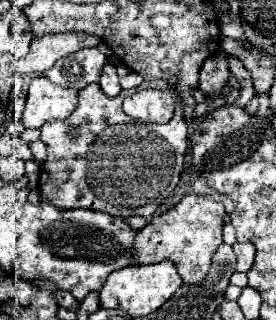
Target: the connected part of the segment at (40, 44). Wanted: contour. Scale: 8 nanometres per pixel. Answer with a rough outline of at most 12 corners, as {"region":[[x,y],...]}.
{"region":[[88,33],[36,37],[18,73],[44,73],[100,39]]}

